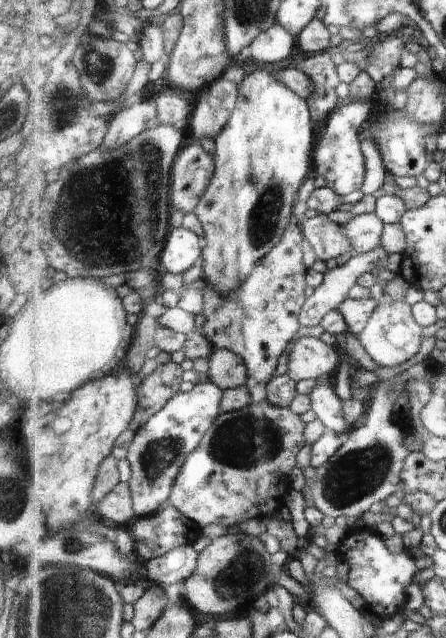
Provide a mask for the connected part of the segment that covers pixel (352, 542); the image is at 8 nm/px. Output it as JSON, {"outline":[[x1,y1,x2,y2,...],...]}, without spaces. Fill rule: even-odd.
{"outline":[[348,529,346,541,344,538,337,548,337,559,347,563,350,567,347,584,365,598,372,605,372,610,382,618,402,612,408,597,408,587,414,584,419,568,415,558,409,551,392,553,386,547,385,539,376,533,374,529]]}

